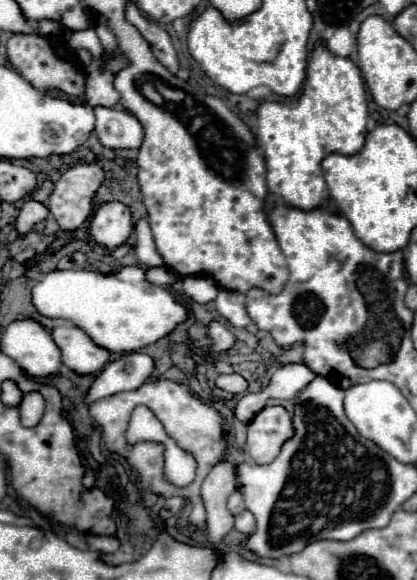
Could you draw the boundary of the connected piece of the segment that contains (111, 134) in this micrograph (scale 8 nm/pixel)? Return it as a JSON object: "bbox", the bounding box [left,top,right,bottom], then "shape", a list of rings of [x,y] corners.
{"bbox":[96,106,144,148],"shape":[[[96,106],[96,134],[106,148],[140,148],[144,140],[142,124],[126,110]]]}

